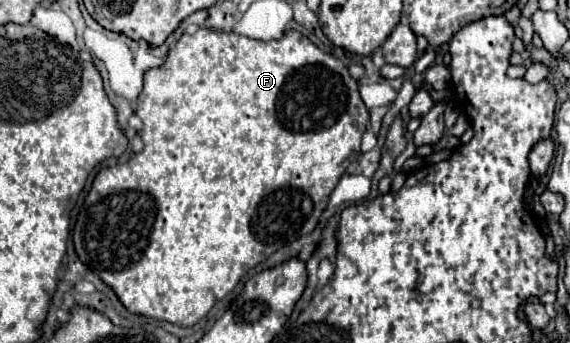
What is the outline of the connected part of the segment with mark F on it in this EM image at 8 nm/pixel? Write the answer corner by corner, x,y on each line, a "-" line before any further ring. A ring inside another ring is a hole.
197,29
191,35
185,33
167,53
165,63
145,73
143,91
135,101
135,115
143,121
139,137
145,147
127,163
105,167
95,175
73,225
73,245
81,263
85,263
103,279
105,285
115,291
129,313
169,321
181,327
193,327
219,299
233,291
233,287
247,275
249,269
265,261
283,245
311,233
317,227
319,215
329,203
331,191
339,183
341,175
349,169
349,165
353,165
361,155
359,145
369,121
369,111
359,97
359,85
349,75
347,67
333,55
317,49
299,31
289,31
283,39
277,41
257,41
245,35
223,31
217,33
211,29

